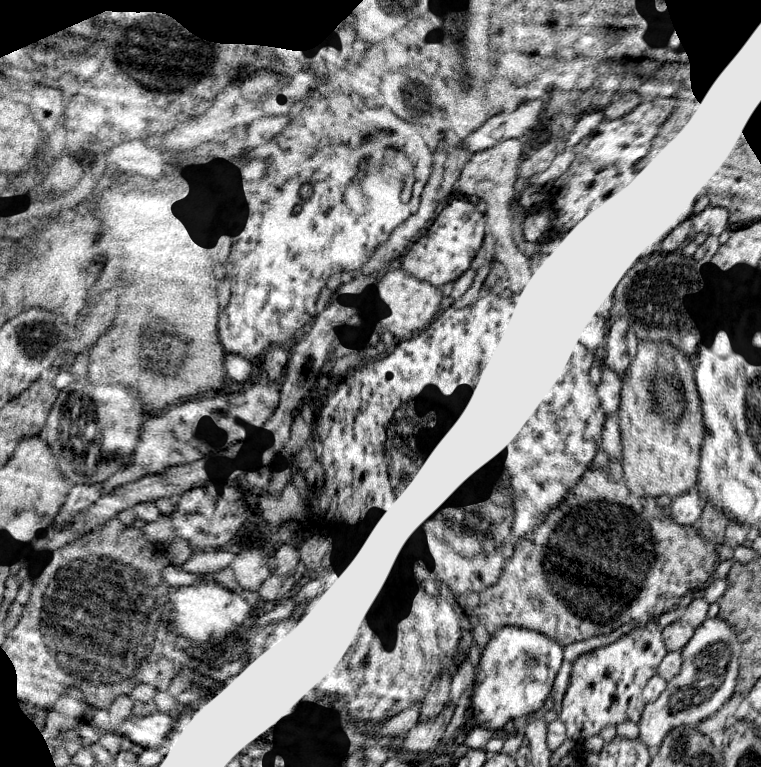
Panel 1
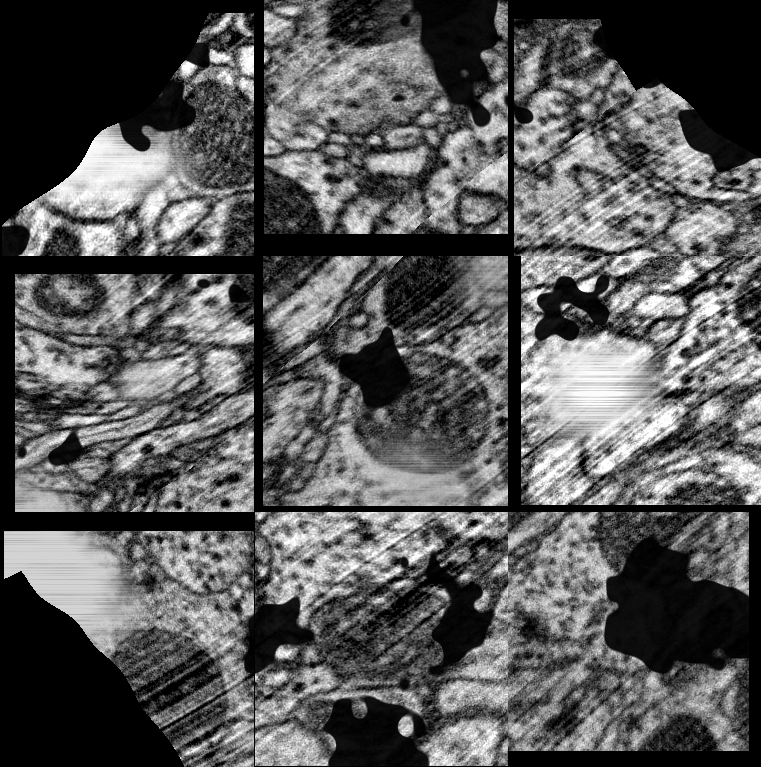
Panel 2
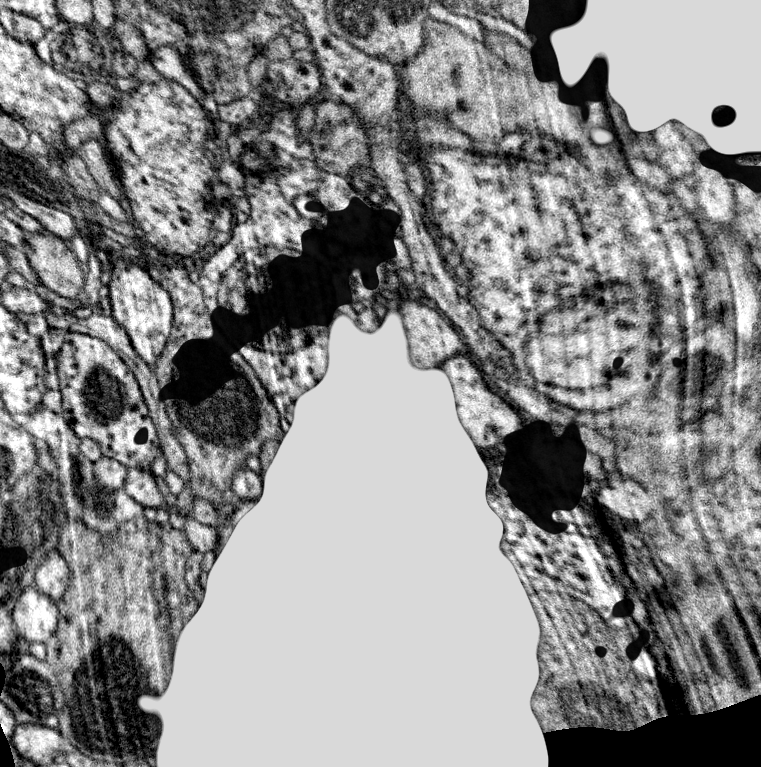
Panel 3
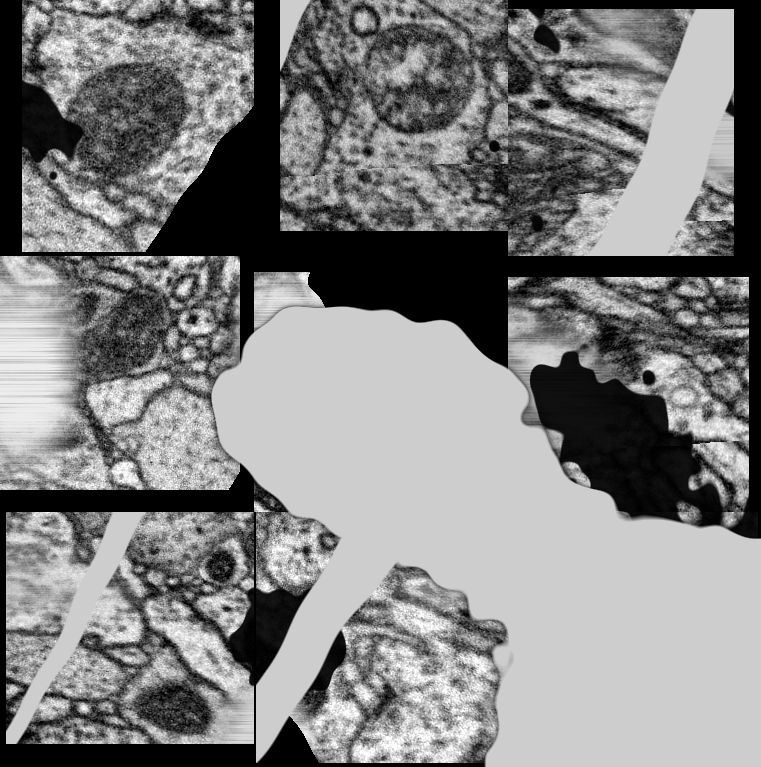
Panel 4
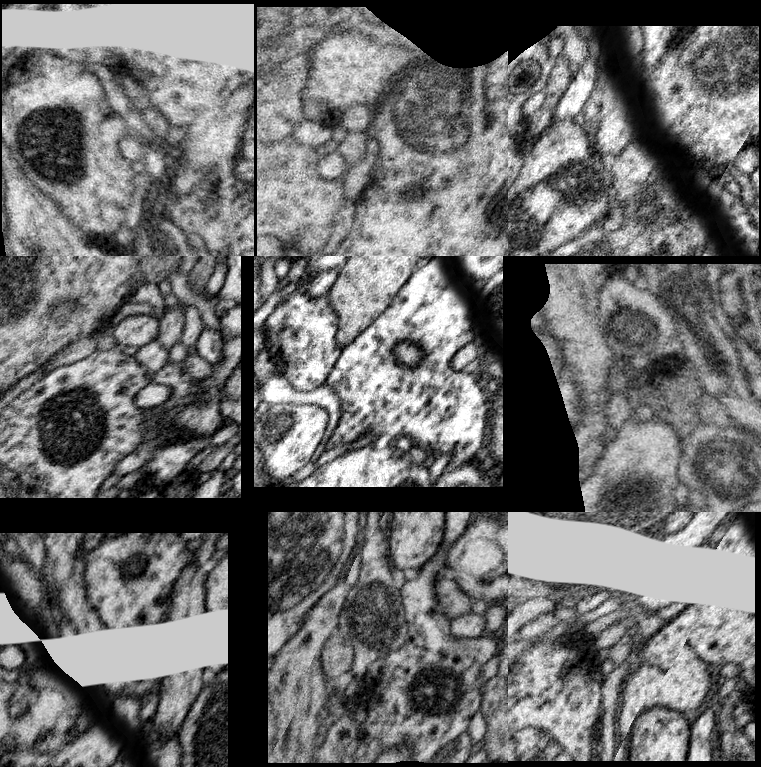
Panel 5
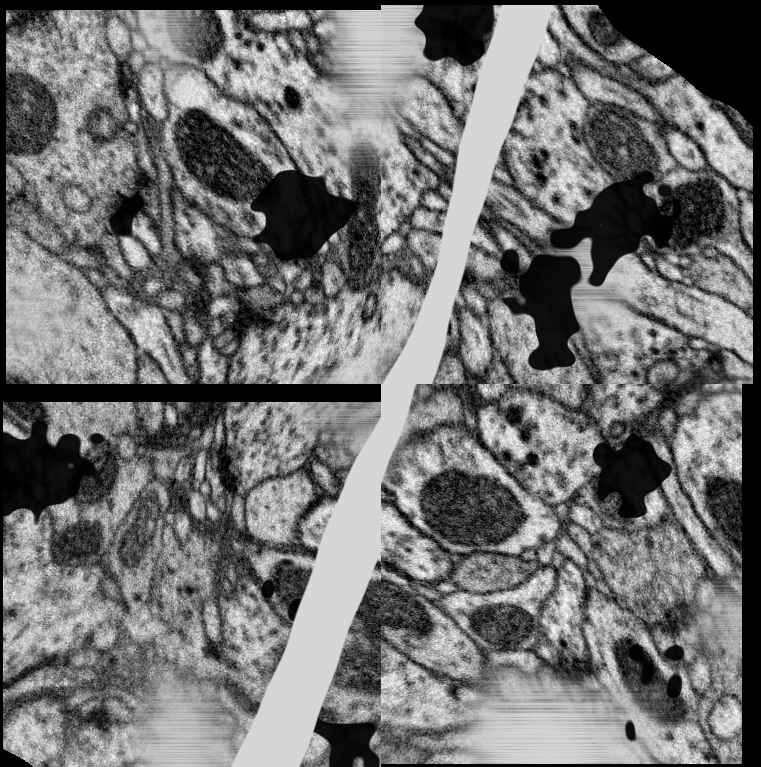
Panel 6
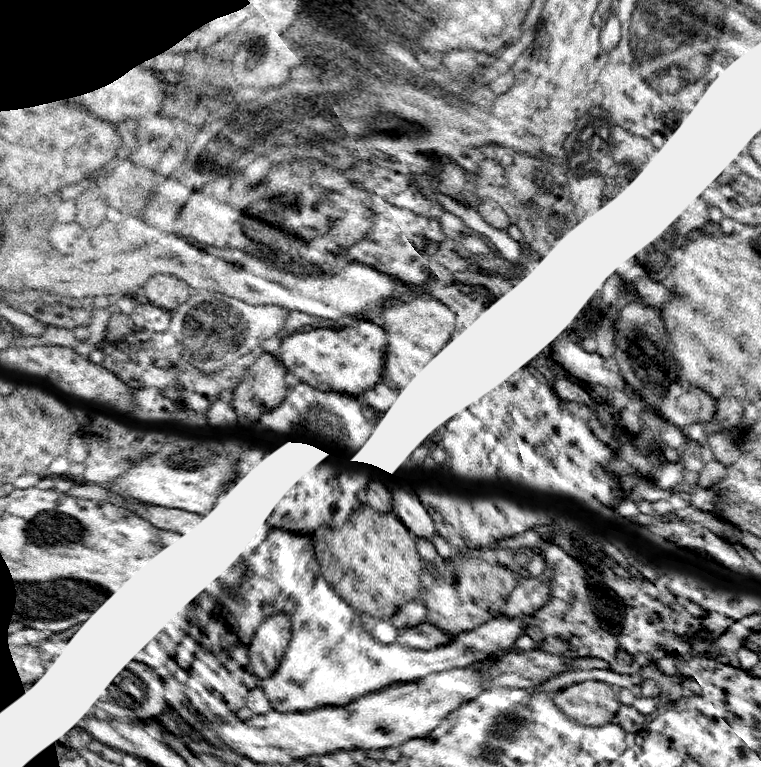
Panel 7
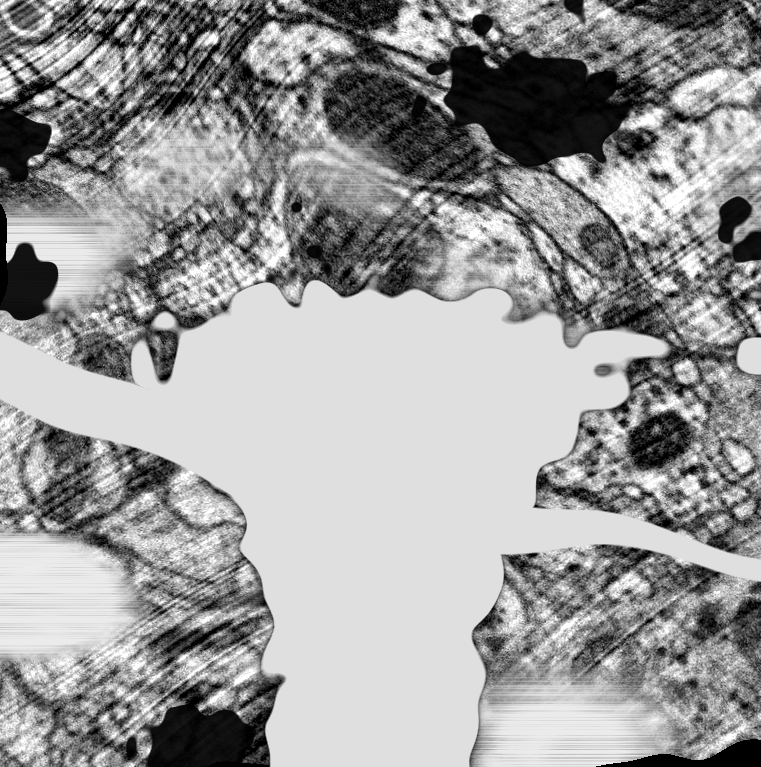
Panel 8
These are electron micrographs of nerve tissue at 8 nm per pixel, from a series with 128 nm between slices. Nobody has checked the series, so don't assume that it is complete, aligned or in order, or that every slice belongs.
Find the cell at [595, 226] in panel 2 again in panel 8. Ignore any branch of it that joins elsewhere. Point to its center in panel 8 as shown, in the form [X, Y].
[666, 211]

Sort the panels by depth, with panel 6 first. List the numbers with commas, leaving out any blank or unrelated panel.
6, 7, 5, 4, 2, 8, 3, 1

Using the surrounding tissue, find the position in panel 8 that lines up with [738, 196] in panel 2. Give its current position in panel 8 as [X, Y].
[758, 321]

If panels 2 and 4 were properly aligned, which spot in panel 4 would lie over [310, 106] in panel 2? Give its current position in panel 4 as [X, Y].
[204, 553]

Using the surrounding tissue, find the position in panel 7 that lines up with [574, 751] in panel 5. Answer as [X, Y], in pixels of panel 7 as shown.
[357, 270]

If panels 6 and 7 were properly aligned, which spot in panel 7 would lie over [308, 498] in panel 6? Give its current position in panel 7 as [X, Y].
[398, 369]

